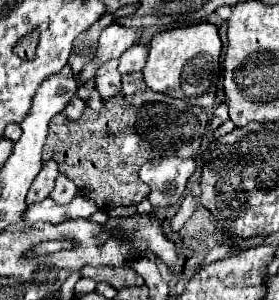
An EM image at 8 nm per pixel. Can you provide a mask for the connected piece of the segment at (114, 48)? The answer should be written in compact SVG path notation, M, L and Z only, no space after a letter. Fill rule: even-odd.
M115 24L107 26L101 32L95 58L83 68L83 72L79 74L79 80L81 82L89 80L91 76L95 76L95 70L103 62L113 60L113 58L119 58L127 48L131 48L131 44L135 42L135 38L137 38L137 30L123 30L123 26L115 26Z

